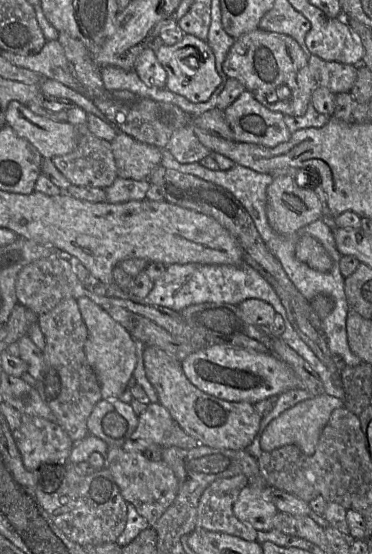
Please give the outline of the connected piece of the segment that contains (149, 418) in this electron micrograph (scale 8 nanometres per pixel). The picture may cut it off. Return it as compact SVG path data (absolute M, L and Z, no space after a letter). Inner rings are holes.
M149 403L138 416L135 431L123 444L126 451L144 452L152 444L160 444L165 434L176 423L168 410L160 403Z

